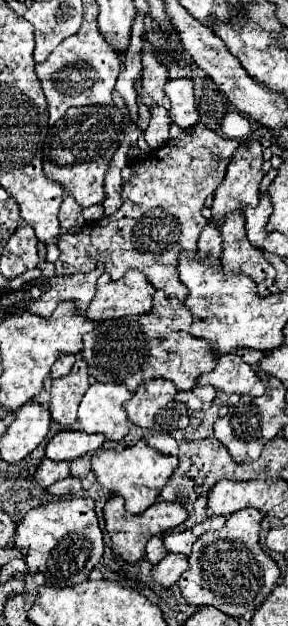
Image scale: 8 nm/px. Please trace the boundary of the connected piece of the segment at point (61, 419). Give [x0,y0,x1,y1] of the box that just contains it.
[49,356,89,426]

